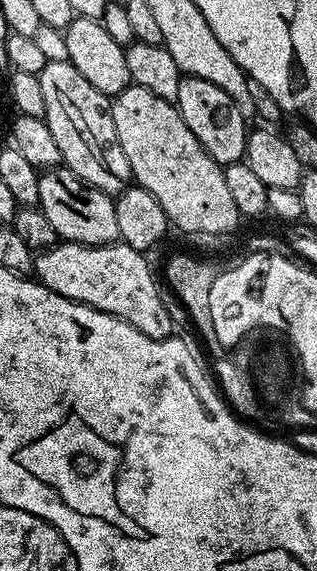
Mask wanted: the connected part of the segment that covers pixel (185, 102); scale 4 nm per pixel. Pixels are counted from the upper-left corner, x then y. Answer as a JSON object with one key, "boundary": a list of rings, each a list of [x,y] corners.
{"boundary":[[[185,76],[180,81],[180,93],[176,100],[178,111],[184,117],[184,125],[196,133],[196,141],[204,145],[206,152],[220,164],[240,163],[246,158],[247,116],[238,102],[220,85],[212,85],[212,81],[204,81],[204,77]]]}

